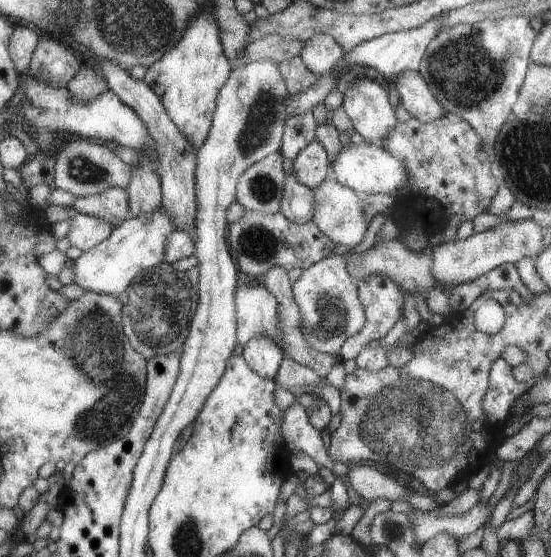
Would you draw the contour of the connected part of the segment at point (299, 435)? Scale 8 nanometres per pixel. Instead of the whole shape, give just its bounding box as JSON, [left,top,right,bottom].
[280,402,362,507]

